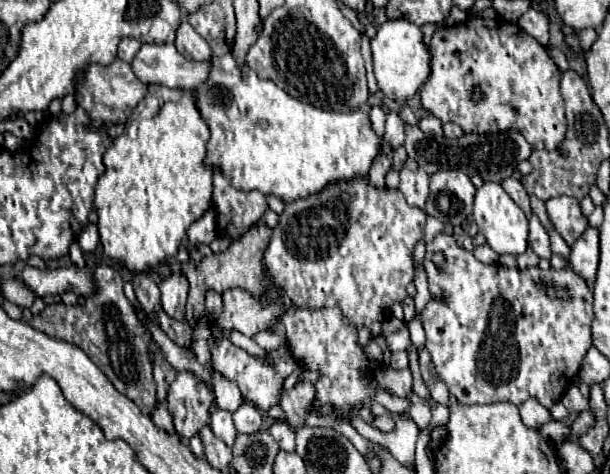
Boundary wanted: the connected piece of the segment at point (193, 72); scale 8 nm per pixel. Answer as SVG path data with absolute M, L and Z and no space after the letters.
M143 44L131 66L145 84L163 84L167 88L199 88L211 72L211 60L193 62L183 58L173 44Z

